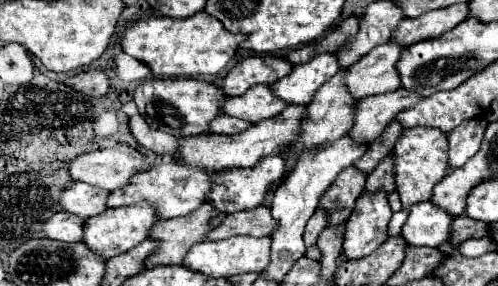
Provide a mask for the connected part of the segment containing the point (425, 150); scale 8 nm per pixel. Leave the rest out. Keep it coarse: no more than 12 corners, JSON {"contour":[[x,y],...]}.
{"contour":[[406,129],[394,147],[402,210],[388,236],[400,235],[410,207],[428,201],[450,171],[448,135]]}

